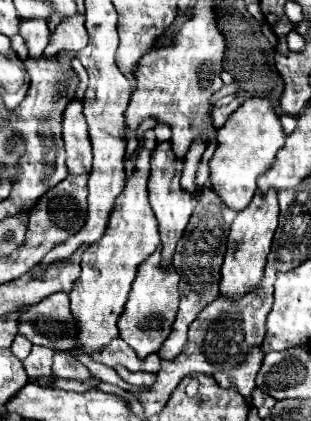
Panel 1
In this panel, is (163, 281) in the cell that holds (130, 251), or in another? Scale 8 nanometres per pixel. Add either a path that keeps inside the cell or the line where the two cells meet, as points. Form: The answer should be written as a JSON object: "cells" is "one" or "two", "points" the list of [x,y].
{"cells":"two","points":[[119,337],[117,323],[124,311],[138,266],[160,248]]}

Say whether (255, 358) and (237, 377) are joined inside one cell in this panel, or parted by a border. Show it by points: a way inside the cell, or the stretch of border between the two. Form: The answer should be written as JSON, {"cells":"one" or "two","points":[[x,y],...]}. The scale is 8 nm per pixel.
{"cells":"one","points":[[247,369]]}

